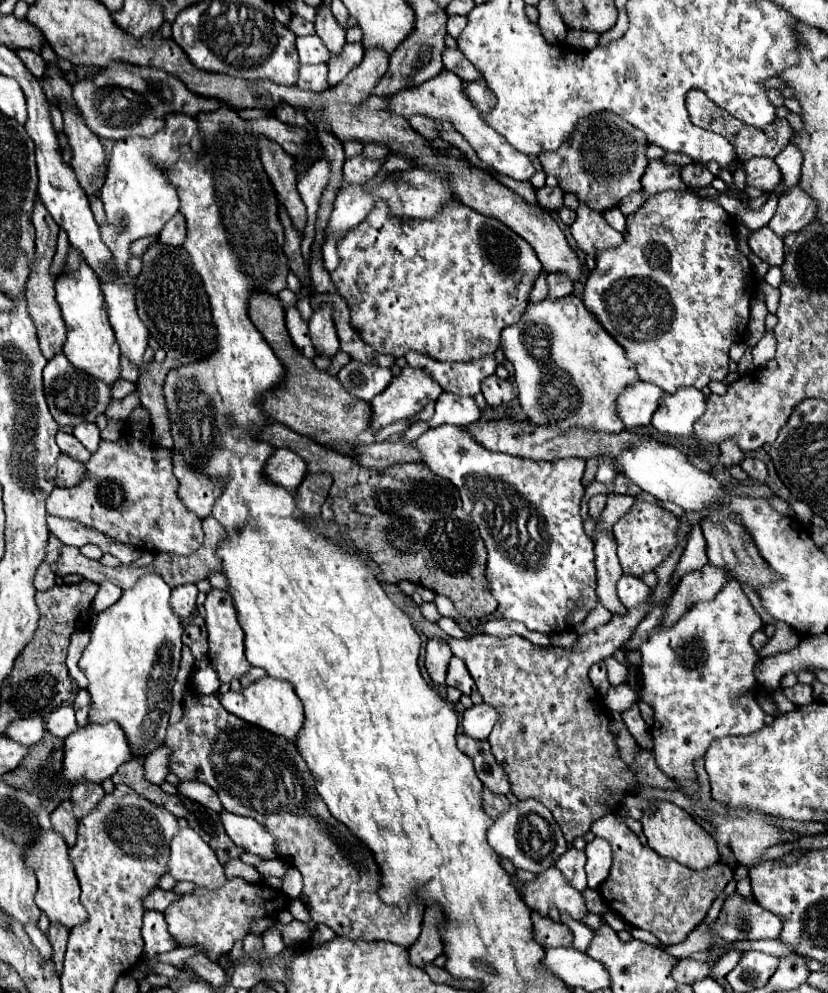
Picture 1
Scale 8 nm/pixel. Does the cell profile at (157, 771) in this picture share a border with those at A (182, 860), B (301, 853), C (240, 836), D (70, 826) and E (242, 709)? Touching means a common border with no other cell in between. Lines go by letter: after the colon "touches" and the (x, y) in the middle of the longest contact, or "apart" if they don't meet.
A: apart
B: touches (170, 756)
C: apart
D: apart
E: apart

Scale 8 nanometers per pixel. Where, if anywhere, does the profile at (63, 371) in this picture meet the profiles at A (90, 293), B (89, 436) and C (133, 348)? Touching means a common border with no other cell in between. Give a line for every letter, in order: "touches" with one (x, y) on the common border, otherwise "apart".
A: touches (83, 370)
B: touches (83, 422)
C: apart

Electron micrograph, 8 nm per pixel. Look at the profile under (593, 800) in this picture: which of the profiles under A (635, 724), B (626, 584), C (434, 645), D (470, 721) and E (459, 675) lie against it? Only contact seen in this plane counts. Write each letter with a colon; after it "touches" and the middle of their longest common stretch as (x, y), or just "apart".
A: touches (645, 749)
B: touches (638, 605)
C: touches (449, 647)
D: touches (497, 716)
E: touches (467, 670)

